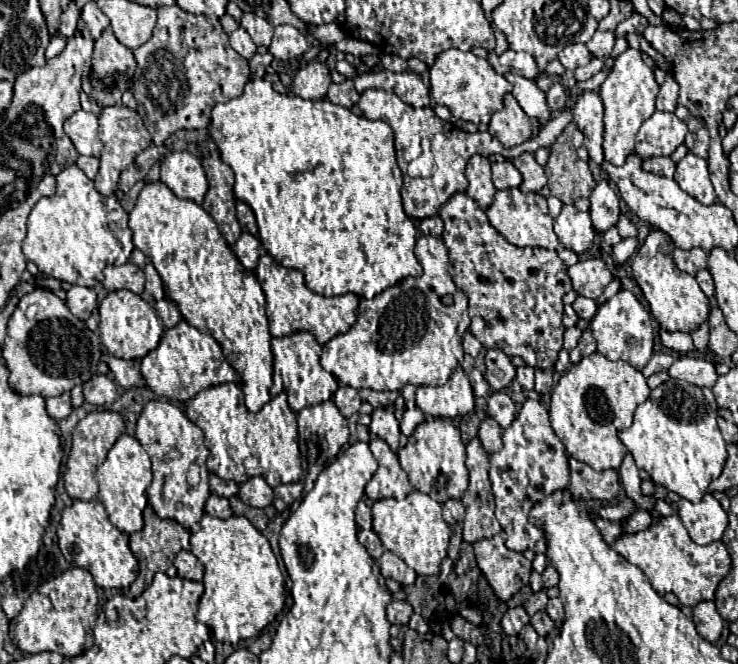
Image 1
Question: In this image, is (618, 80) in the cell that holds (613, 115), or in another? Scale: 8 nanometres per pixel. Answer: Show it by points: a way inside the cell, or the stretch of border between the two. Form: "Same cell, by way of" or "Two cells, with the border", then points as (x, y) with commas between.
Same cell, by way of (607, 86)

